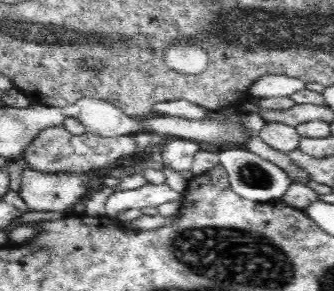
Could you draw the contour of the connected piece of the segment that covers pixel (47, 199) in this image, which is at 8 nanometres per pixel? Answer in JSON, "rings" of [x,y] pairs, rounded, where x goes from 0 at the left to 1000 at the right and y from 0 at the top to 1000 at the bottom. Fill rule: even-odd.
{"rings":[[[93,574],[69,581],[66,625],[54,649],[54,667],[72,684],[72,694],[93,715],[93,725],[183,725],[219,711],[254,660],[284,622],[305,622],[311,643],[344,643],[356,636],[359,615],[320,584],[305,601],[263,601],[260,591],[213,598],[213,591],[174,588],[165,595],[111,588]]]}

